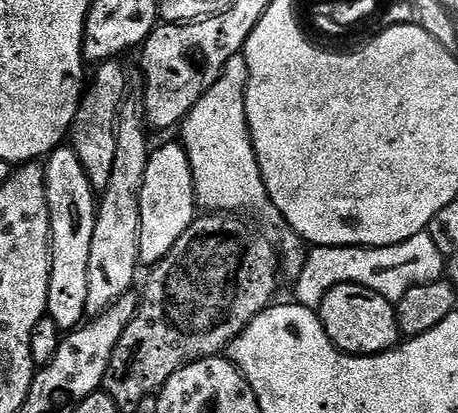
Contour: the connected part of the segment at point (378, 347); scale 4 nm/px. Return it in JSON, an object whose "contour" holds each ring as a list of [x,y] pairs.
{"contour":[[[338,285],[324,295],[323,303],[316,310],[322,321],[328,339],[344,353],[352,353],[355,357],[371,357],[373,353],[387,353],[399,344],[400,334],[396,323],[395,302],[384,299],[384,295],[358,285]]]}

